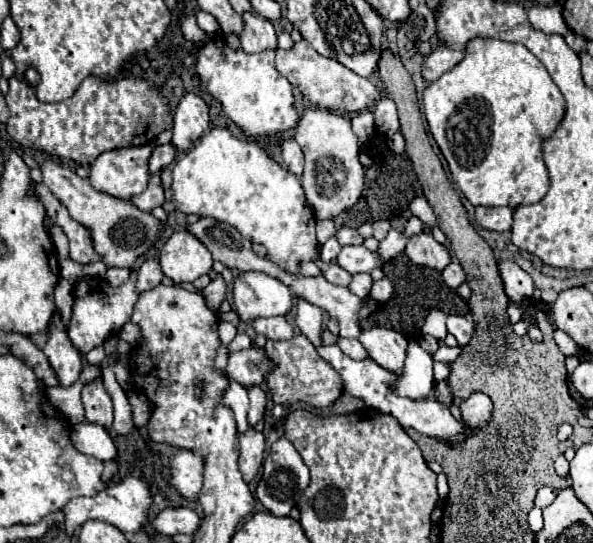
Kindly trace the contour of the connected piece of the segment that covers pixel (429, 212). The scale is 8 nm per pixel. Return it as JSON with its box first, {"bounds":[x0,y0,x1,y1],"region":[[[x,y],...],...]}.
{"bounds":[409,197,437,233],"region":[[[415,197],[413,203],[409,205],[409,209],[411,209],[411,213],[413,213],[417,219],[423,221],[425,231],[431,233],[431,229],[437,225],[437,219],[435,219],[435,213],[433,213],[433,209],[429,207],[427,199],[425,199],[425,197]]]}

